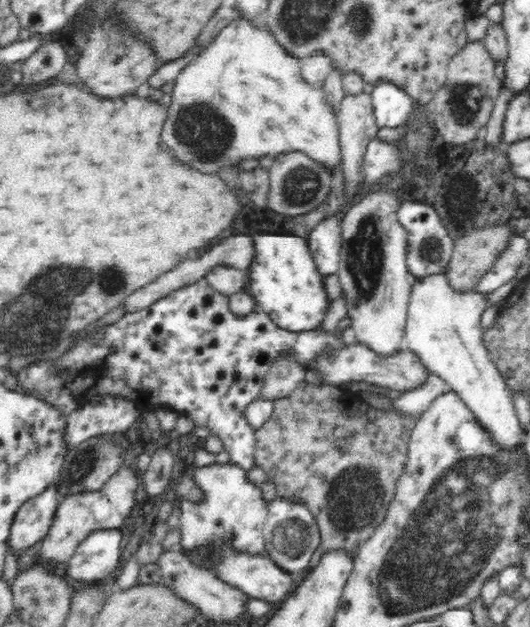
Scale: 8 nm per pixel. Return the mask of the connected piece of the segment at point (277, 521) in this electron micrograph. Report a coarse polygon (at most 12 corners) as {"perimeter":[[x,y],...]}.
{"perimeter":[[269,503],[268,556],[289,573],[307,568],[321,542],[305,504]]}

